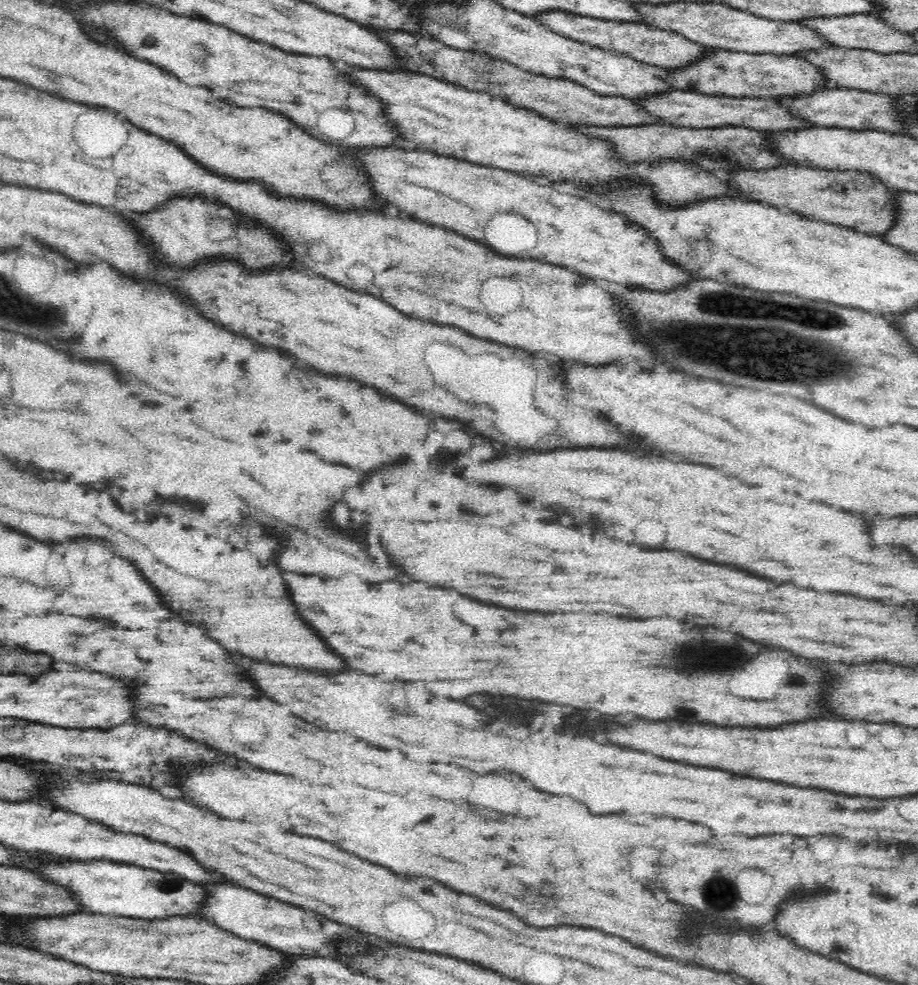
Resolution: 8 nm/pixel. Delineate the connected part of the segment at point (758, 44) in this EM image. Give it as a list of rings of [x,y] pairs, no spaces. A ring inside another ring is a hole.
[[[637,1],[636,3],[638,3],[638,11],[642,11],[642,15],[646,17],[646,24],[650,21],[654,28],[682,34],[685,38],[692,39],[694,42],[709,48],[752,54],[794,55],[800,52],[820,52],[820,50],[840,47],[834,46],[832,41],[828,41],[815,28],[809,28],[802,23],[762,18],[760,15],[752,14],[747,10],[738,10],[720,2],[704,2],[704,4],[699,4],[699,2],[674,2],[674,4],[660,5]]]

